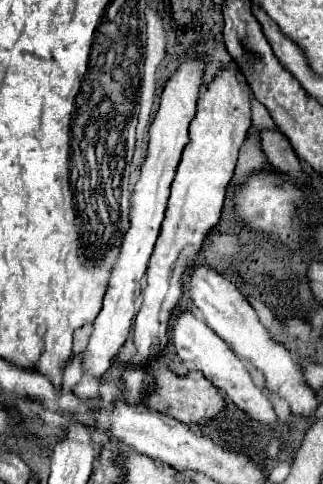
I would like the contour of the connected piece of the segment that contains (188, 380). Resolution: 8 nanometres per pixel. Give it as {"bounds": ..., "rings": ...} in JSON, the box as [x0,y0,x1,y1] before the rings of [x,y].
{"bounds":[146,367,226,425],"rings":[[[156,367],[156,369],[150,369],[150,373],[156,379],[156,391],[154,391],[154,395],[146,397],[146,405],[158,413],[170,415],[184,423],[204,425],[226,409],[226,397],[208,379],[204,379],[204,375],[200,375],[200,371],[176,375],[164,367]]]}

